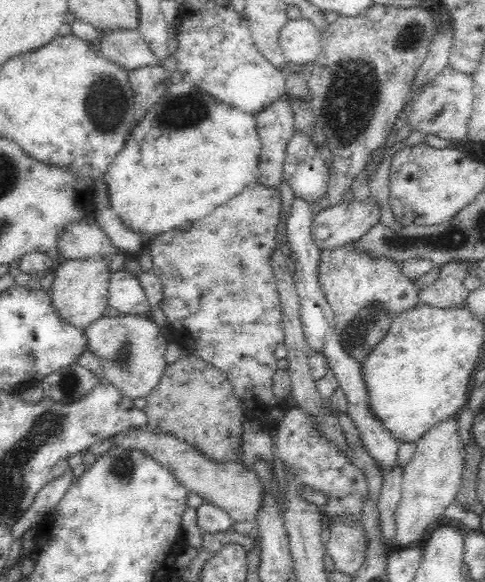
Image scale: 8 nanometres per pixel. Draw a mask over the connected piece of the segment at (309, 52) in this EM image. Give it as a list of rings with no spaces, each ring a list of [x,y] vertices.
[[[308,19],[288,20],[279,33],[279,44],[289,66],[313,63],[322,49],[322,30]]]

